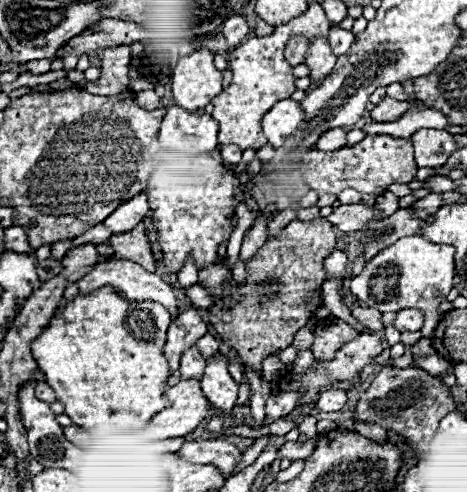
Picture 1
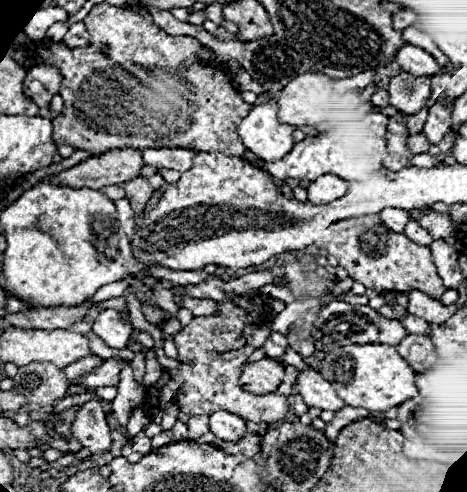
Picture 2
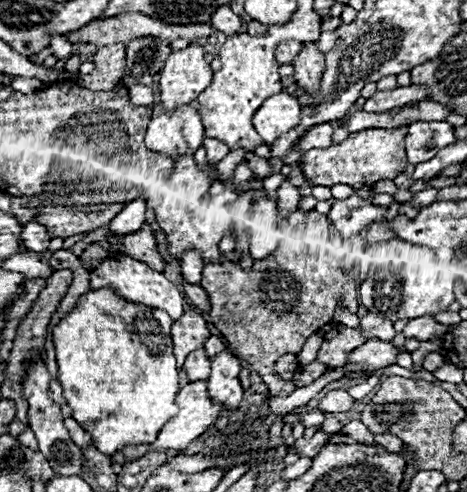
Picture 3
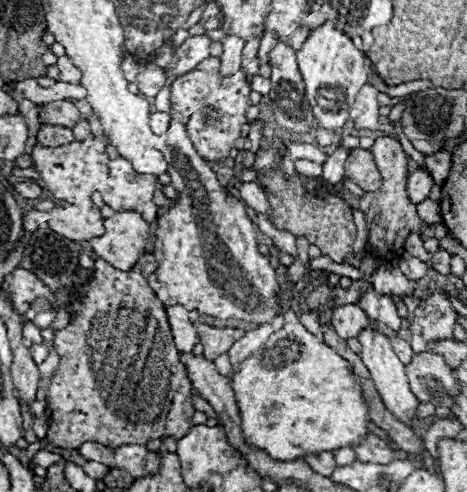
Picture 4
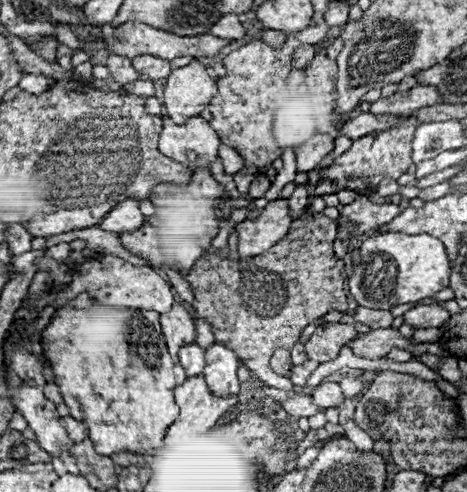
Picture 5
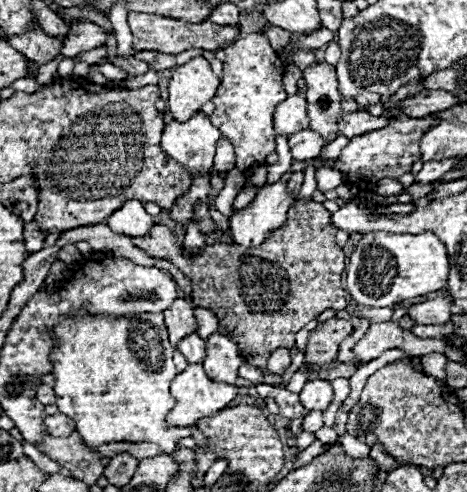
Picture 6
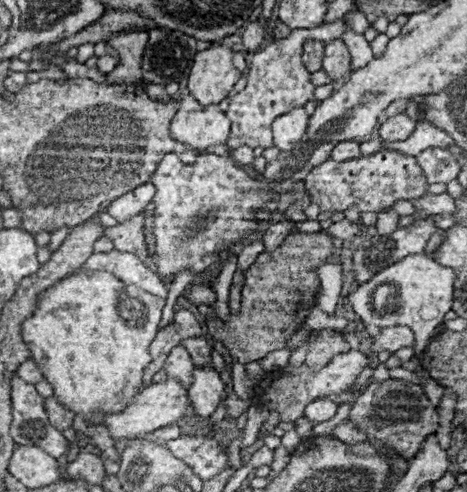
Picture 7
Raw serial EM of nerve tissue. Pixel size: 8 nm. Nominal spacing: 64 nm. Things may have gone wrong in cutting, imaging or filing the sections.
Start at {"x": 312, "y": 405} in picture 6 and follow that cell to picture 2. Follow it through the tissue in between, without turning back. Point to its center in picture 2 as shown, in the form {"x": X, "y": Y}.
{"x": 229, "y": 426}

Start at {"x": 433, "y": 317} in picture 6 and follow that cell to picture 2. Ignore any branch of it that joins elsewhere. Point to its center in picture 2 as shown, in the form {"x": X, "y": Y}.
{"x": 315, "y": 391}

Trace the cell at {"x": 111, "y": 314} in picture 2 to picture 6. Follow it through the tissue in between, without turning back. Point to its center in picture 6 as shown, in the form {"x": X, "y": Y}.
{"x": 193, "y": 347}

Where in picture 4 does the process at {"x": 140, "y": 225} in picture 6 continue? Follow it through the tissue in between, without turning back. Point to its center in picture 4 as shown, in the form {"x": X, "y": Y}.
{"x": 182, "y": 328}

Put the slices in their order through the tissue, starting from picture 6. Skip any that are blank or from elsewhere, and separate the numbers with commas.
6, 5, 3, 1, 7, 4, 2

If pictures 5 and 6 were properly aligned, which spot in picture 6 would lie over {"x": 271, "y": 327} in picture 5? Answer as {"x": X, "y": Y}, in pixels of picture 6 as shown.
{"x": 272, "y": 323}

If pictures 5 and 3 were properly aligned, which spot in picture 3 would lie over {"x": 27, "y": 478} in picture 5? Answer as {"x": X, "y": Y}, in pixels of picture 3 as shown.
{"x": 24, "y": 482}

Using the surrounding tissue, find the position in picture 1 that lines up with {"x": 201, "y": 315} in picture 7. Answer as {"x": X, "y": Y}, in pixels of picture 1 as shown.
{"x": 208, "y": 318}

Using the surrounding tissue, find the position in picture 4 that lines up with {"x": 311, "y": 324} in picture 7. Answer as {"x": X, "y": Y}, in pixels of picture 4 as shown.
{"x": 336, "y": 180}

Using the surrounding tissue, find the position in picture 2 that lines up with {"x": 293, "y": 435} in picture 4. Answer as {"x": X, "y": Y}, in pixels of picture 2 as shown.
{"x": 21, "y": 234}

